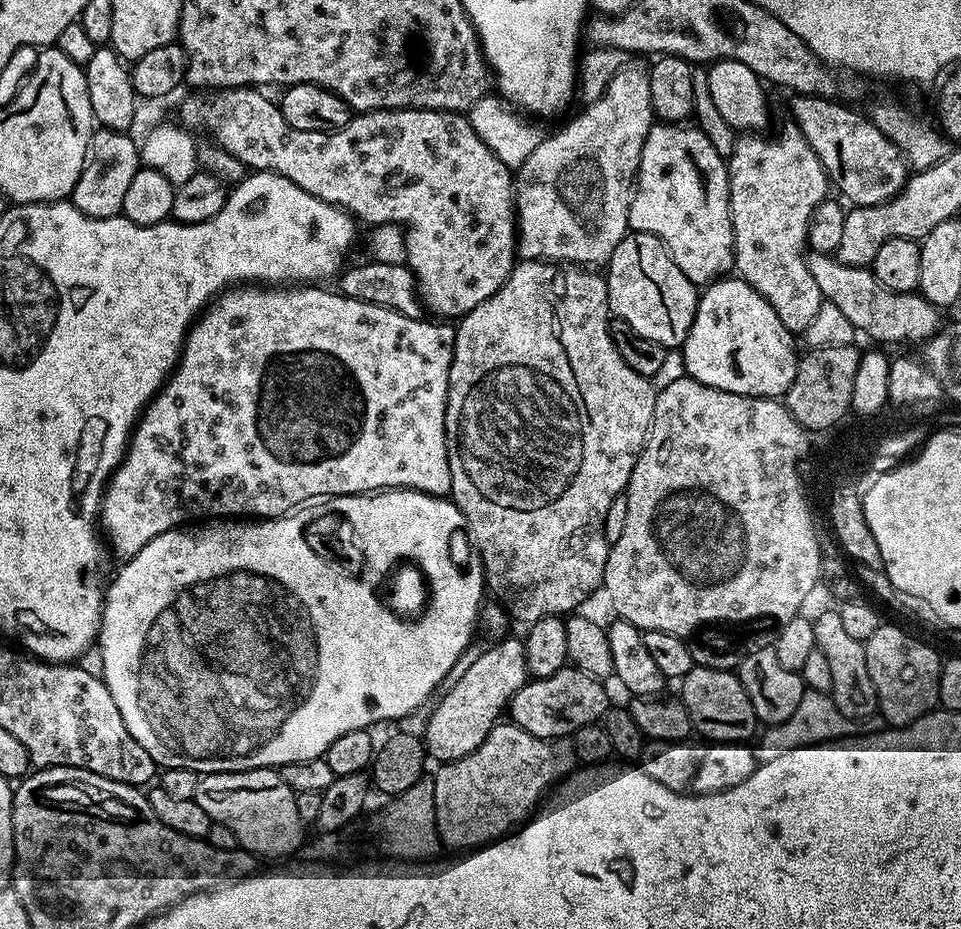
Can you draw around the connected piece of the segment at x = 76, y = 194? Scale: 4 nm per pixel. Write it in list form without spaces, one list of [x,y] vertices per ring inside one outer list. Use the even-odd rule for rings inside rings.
[[[109,128],[93,131],[82,166],[82,174],[70,197],[72,205],[82,214],[95,220],[121,215],[126,189],[130,187],[136,171],[142,167],[137,141],[135,139],[132,141],[130,137],[131,135],[115,132]]]

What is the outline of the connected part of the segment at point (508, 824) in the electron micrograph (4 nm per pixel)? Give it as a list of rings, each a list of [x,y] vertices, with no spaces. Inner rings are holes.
[[[497,723],[496,727],[490,730],[486,742],[482,742],[482,746],[478,746],[478,750],[457,760],[441,763],[437,767],[440,769],[434,773],[436,829],[440,835],[441,845],[445,849],[471,850],[509,835],[513,829],[525,823],[533,815],[534,809],[541,803],[540,795],[544,791],[547,793],[557,782],[563,781],[573,771],[576,763],[577,759],[572,749],[571,739],[543,740],[542,738],[533,738],[517,724]]]

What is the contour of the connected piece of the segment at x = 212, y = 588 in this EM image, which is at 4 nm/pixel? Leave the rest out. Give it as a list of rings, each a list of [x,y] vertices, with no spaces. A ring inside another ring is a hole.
[[[394,488],[365,494],[358,500],[358,504],[364,508],[354,509],[349,516],[348,504],[349,501],[343,496],[329,496],[291,514],[275,518],[260,518],[255,522],[244,518],[216,518],[195,526],[172,528],[166,534],[158,534],[158,538],[146,542],[138,554],[119,565],[112,585],[107,585],[104,607],[100,613],[98,647],[102,652],[105,671],[102,679],[110,690],[110,698],[114,698],[118,706],[118,714],[122,714],[122,722],[126,722],[126,730],[134,734],[134,738],[157,765],[211,774],[245,772],[251,768],[275,769],[281,764],[313,760],[324,755],[334,738],[342,738],[342,734],[350,734],[350,730],[371,729],[372,724],[400,720],[418,711],[424,703],[427,705],[433,699],[432,691],[453,675],[452,667],[459,662],[460,655],[467,650],[472,640],[472,631],[478,625],[482,603],[486,598],[484,567],[480,565],[479,555],[474,551],[462,510],[458,510],[451,499],[415,492],[413,488]],[[348,548],[361,548],[361,562],[380,571],[376,576],[376,584],[374,580],[374,587],[368,583],[365,588],[360,588],[360,592],[364,592],[364,600],[360,600],[360,612],[364,612],[364,616],[380,616],[380,636],[344,636],[344,612],[348,612],[348,608],[344,608],[344,600],[328,604],[328,572],[339,576],[353,575],[354,569],[348,565],[352,560],[352,552]]]

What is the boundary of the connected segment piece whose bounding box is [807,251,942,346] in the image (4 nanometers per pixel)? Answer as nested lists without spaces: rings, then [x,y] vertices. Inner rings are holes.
[[[827,252],[807,253],[810,274],[814,274],[814,282],[818,282],[818,290],[824,300],[834,302],[846,319],[856,327],[861,337],[869,336],[877,340],[877,345],[900,344],[903,340],[923,342],[936,335],[942,327],[941,309],[932,305],[925,296],[916,292],[895,292],[878,282],[871,267],[859,268],[846,266],[835,255]]]

